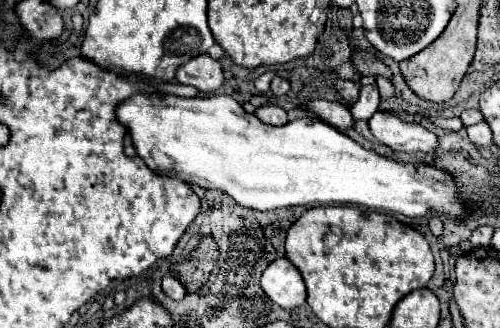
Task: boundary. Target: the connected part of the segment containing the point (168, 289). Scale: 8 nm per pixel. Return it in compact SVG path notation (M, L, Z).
M166 275L164 279L162 279L162 289L164 289L164 293L168 295L168 297L172 297L172 299L182 299L188 291L184 289L184 285L176 279L176 277L172 277L172 275Z

